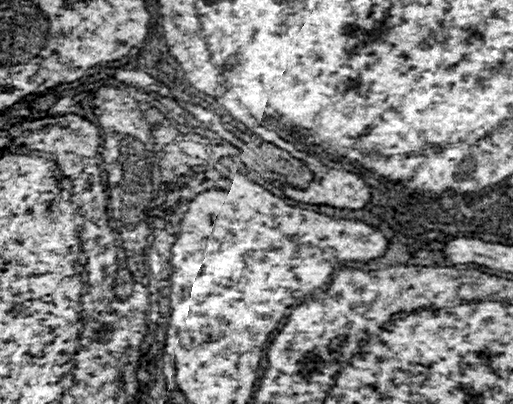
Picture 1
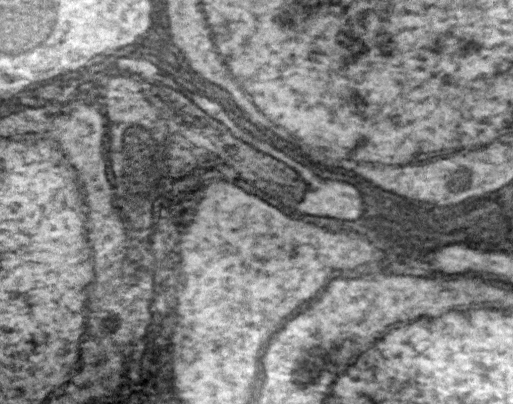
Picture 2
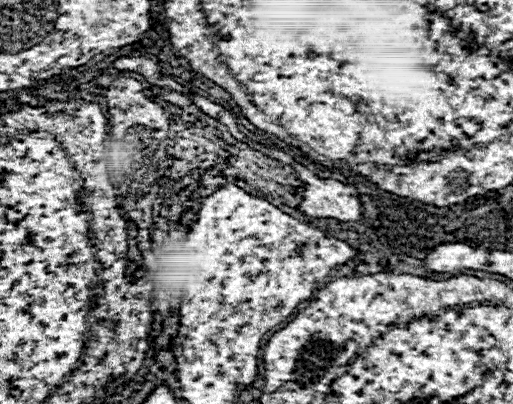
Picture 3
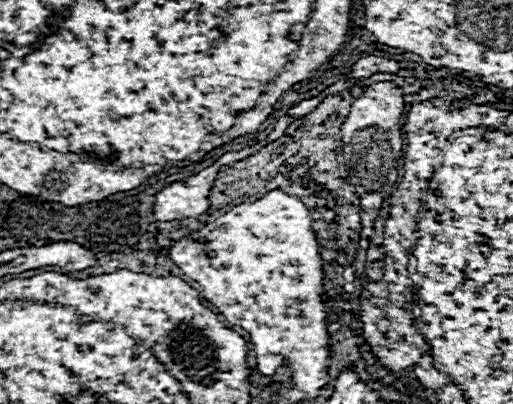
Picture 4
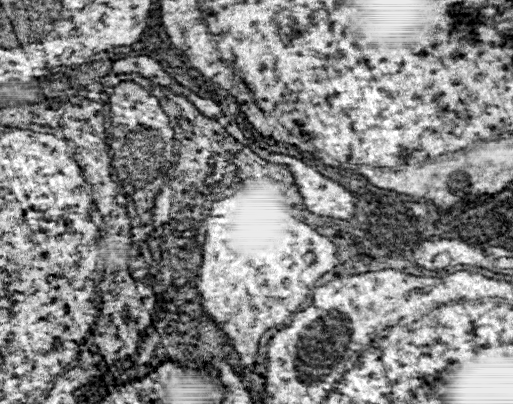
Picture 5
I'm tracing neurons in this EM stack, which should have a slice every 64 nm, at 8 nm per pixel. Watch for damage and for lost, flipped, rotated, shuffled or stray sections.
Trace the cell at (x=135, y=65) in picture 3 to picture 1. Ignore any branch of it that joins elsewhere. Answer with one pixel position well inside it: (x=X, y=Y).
(x=132, y=77)

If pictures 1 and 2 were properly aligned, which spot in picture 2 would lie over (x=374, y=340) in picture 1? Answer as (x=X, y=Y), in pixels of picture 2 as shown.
(x=370, y=350)

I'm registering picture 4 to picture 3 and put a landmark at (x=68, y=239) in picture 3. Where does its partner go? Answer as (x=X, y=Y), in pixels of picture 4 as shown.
(x=444, y=239)

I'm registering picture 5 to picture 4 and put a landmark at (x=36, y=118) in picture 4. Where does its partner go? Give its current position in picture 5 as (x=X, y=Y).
(x=476, y=118)

